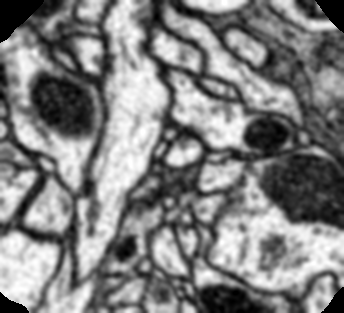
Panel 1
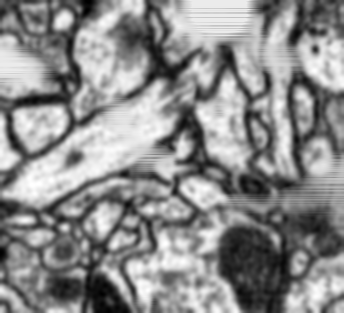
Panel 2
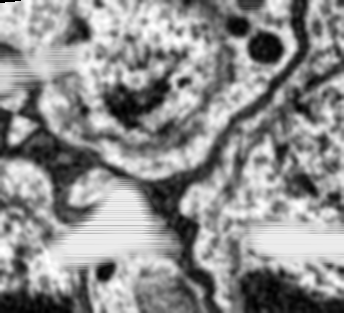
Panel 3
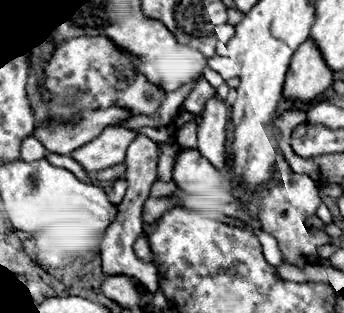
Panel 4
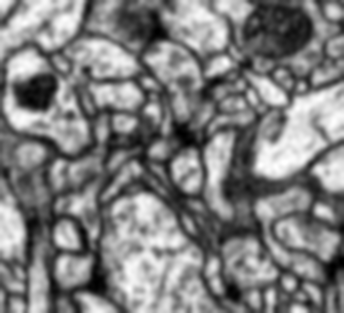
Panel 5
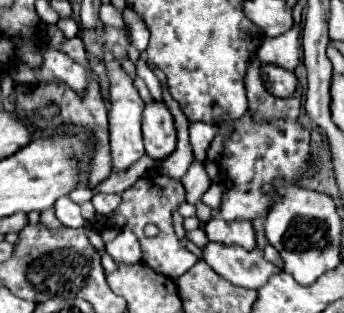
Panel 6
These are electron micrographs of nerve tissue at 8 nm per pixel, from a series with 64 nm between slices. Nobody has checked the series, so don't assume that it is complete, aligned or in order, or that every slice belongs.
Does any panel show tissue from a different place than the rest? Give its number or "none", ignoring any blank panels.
3

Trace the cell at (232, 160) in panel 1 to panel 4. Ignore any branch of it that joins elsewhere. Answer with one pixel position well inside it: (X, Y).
(109, 149)

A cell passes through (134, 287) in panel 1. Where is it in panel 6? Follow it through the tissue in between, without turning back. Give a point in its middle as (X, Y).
(12, 224)

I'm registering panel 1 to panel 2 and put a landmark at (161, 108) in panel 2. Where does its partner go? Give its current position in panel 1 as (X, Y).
(131, 118)

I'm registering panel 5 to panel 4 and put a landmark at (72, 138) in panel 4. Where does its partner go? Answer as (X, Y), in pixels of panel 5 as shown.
(98, 72)

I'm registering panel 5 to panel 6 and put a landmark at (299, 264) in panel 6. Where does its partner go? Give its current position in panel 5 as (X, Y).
(36, 60)

